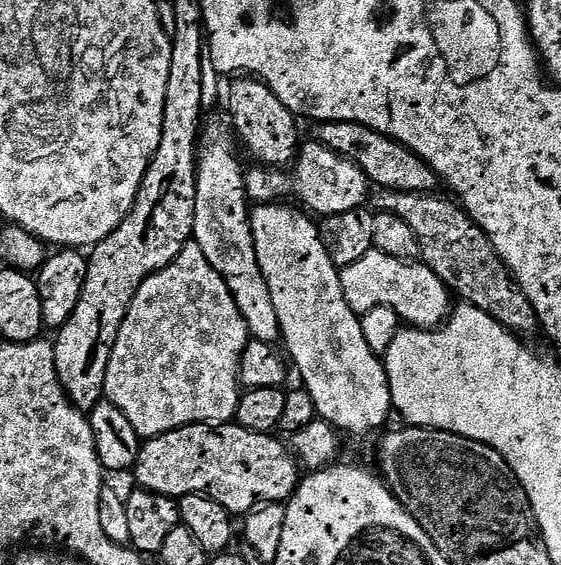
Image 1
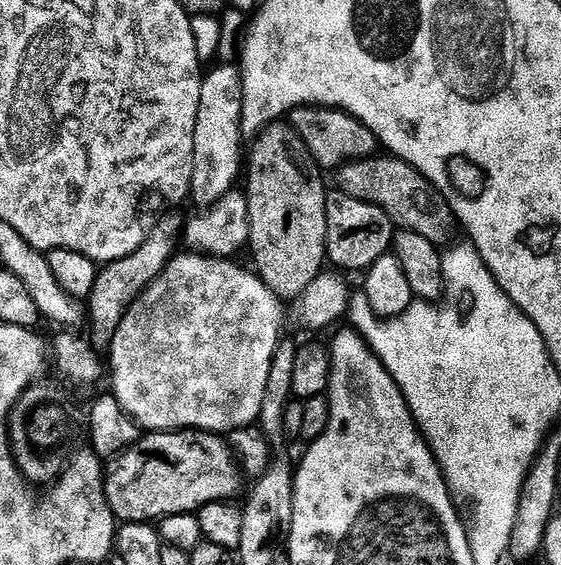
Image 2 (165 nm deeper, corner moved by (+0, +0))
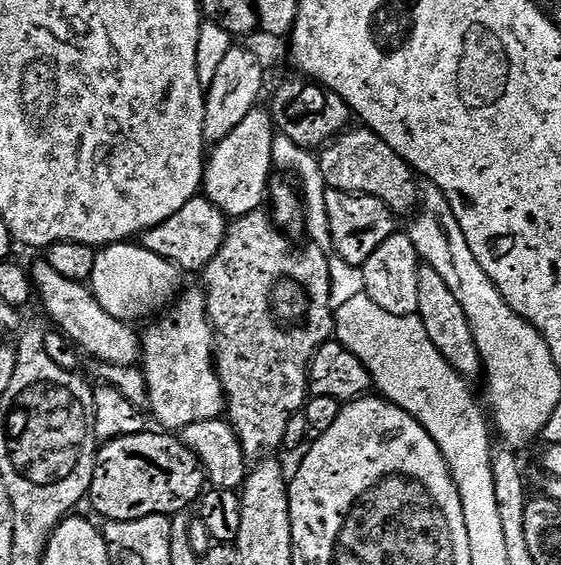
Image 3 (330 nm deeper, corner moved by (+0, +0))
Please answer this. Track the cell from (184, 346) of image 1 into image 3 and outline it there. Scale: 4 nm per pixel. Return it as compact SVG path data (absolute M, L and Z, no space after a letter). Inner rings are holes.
M199 289L190 290L179 298L158 319L151 321L141 335L142 365L148 388L148 400L163 429L178 432L194 422L221 417L226 406L224 391L215 371L214 337L207 317L207 297Z

